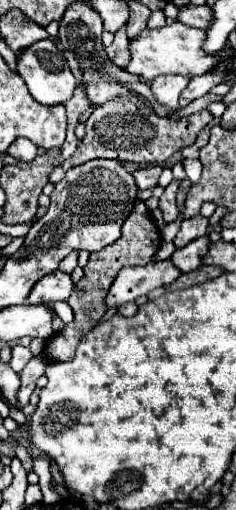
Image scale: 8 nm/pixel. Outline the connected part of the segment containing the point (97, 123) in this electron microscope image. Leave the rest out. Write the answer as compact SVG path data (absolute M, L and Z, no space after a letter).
M116 97L104 105L98 105L92 115L86 121L86 135L78 143L78 149L74 155L66 161L62 161L50 175L50 183L58 183L64 173L74 167L82 165L90 159L116 159L116 161L130 161L138 165L160 165L168 157L172 157L176 151L180 151L186 145L192 145L198 137L198 133L212 121L210 111L200 111L190 117L182 119L164 119L154 113L150 113L142 101L128 99L128 97Z

